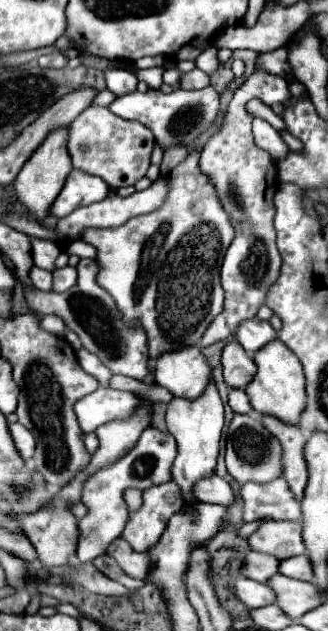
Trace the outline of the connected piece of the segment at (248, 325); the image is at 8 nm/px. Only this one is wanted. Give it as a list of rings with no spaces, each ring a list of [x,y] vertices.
[[[257,317],[249,319],[249,321],[243,321],[237,327],[237,341],[241,343],[241,347],[249,355],[253,355],[255,351],[259,351],[267,343],[271,343],[275,337],[277,337],[277,331],[267,321],[261,321]]]

